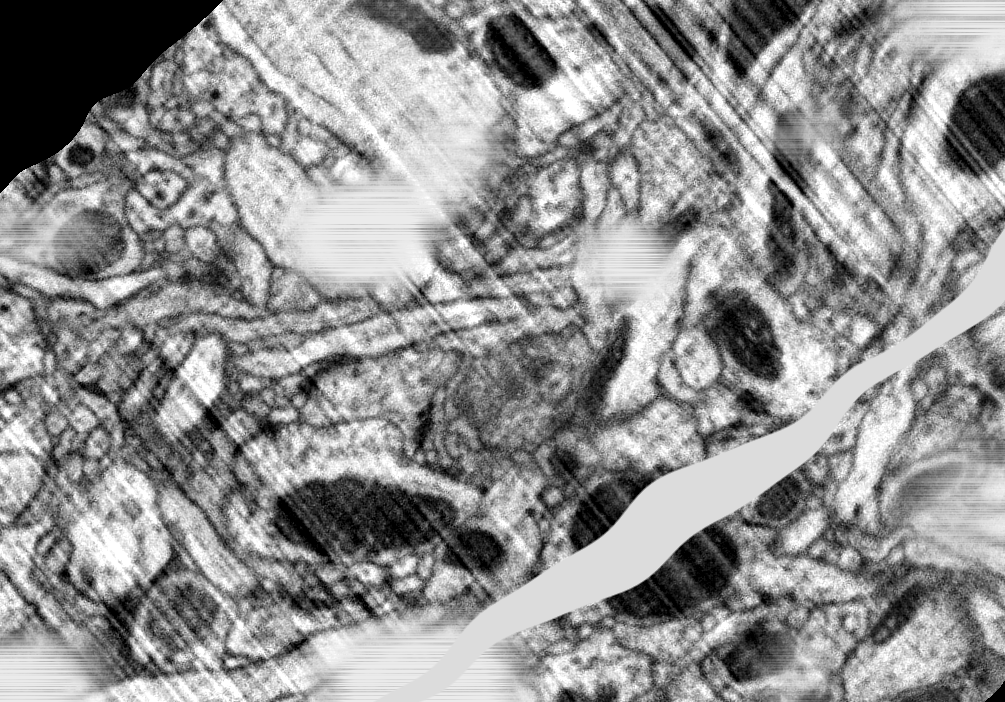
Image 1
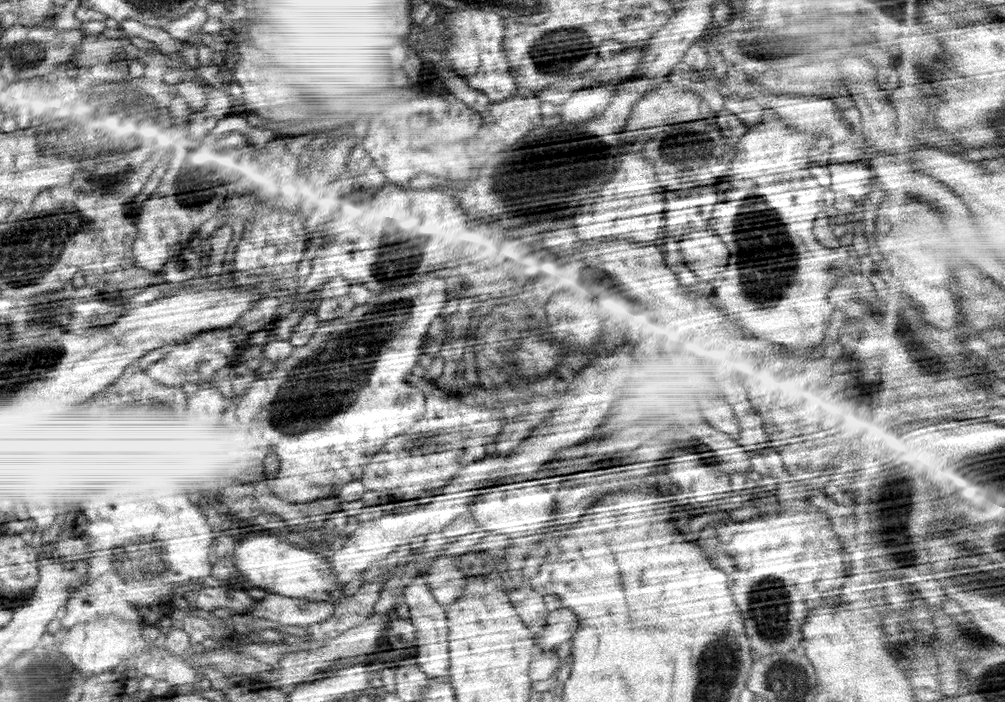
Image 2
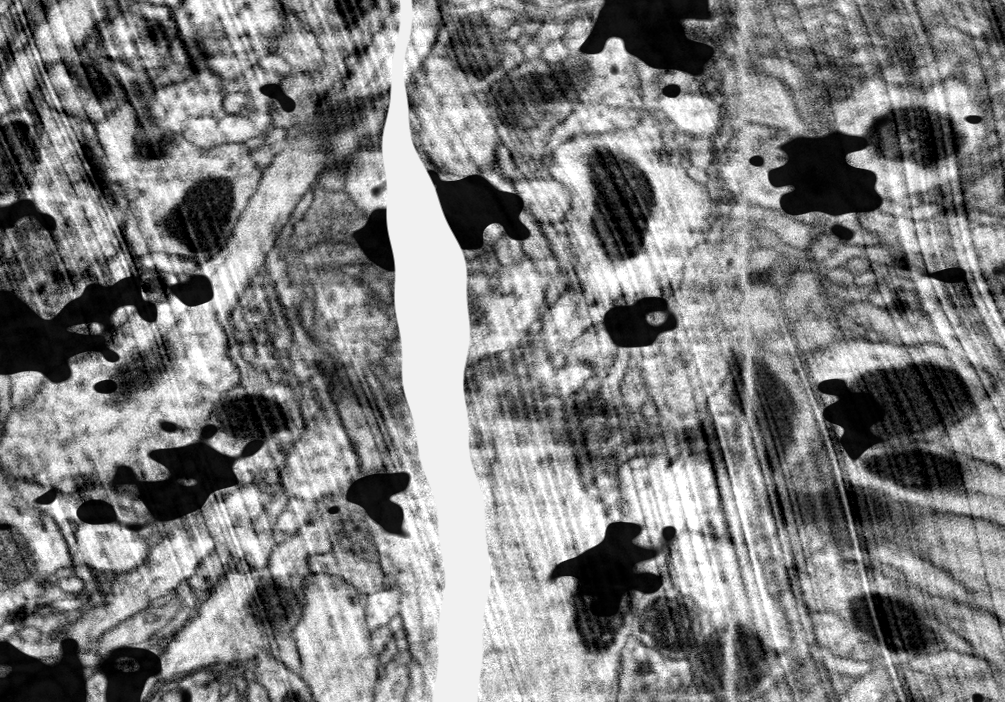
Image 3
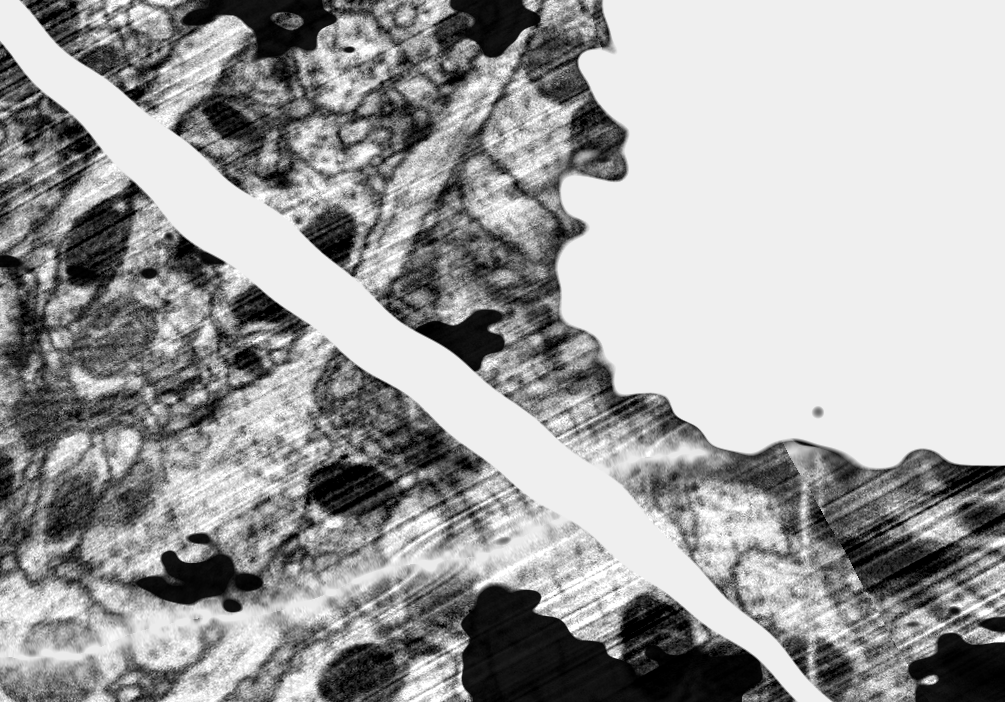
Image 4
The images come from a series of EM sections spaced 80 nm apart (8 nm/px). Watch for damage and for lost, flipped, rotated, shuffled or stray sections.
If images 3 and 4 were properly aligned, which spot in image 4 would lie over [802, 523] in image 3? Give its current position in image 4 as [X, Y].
[883, 579]

